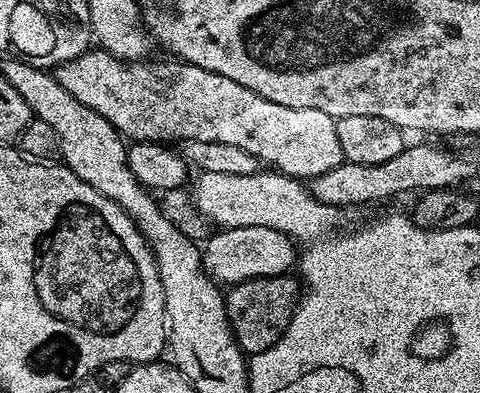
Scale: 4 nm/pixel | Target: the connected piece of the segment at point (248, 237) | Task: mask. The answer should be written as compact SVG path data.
M228 226L212 233L206 239L205 245L201 250L203 266L219 284L234 284L254 278L285 274L292 269L290 266L294 262L296 265L297 262L296 243L293 239L288 234L268 226Z

